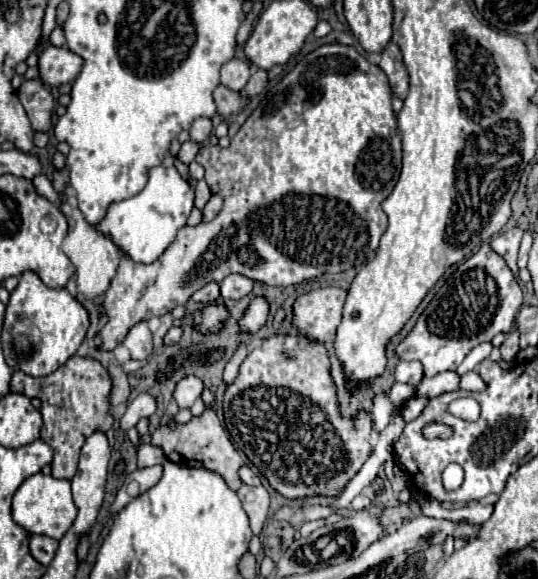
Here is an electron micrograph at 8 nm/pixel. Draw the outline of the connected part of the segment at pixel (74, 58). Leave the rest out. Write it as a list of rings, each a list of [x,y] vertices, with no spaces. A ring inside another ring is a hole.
[[[48,44],[40,52],[40,60],[38,60],[40,78],[44,80],[46,86],[68,84],[68,82],[74,82],[82,64],[84,64],[84,60],[76,52],[64,48],[64,46],[58,48],[58,46]]]

